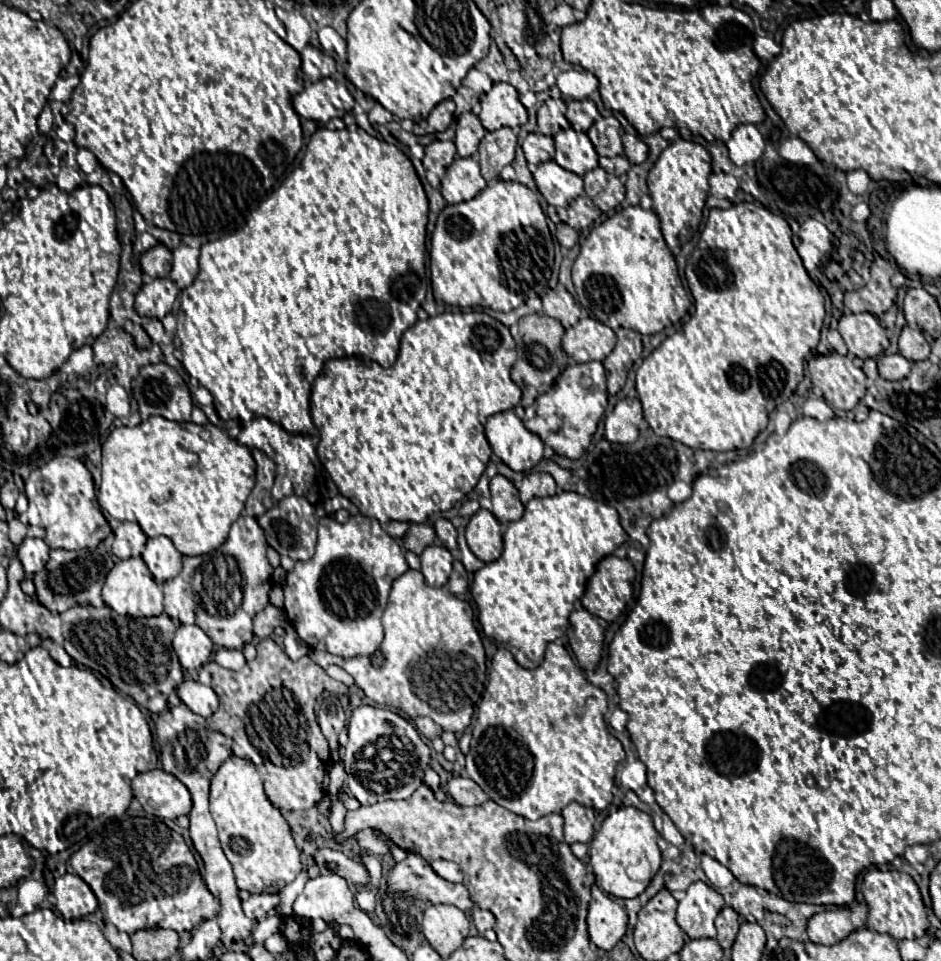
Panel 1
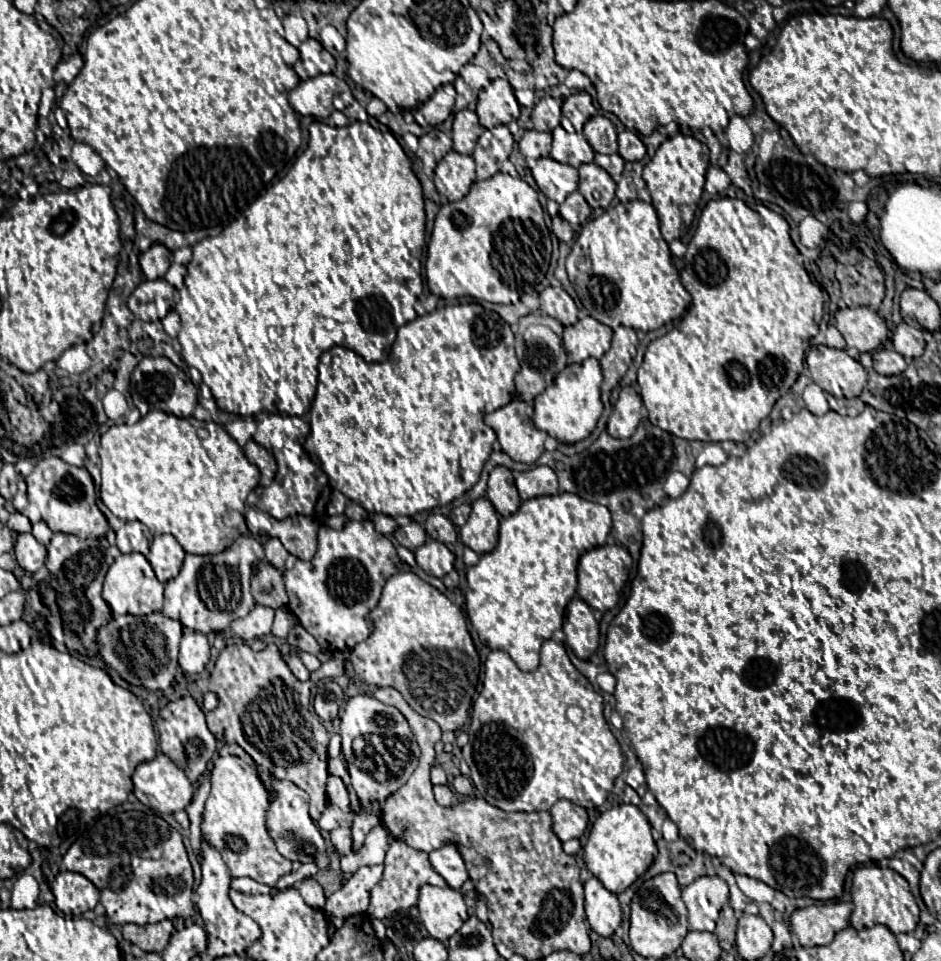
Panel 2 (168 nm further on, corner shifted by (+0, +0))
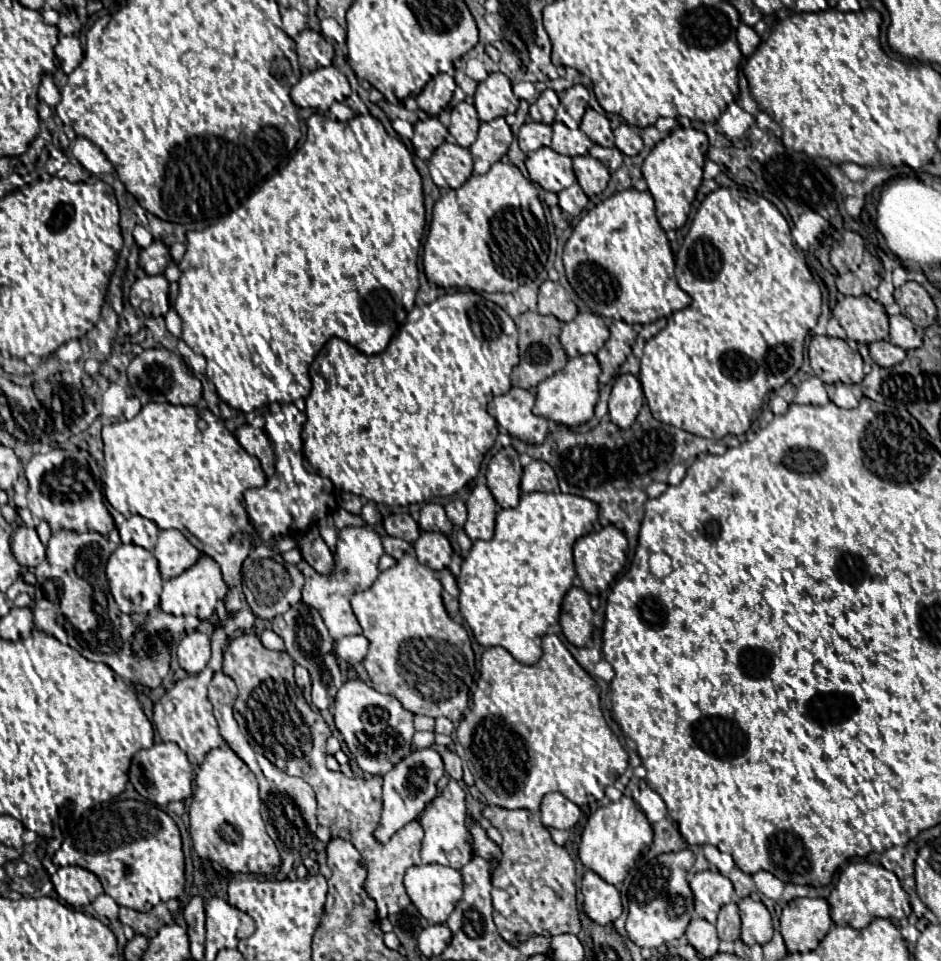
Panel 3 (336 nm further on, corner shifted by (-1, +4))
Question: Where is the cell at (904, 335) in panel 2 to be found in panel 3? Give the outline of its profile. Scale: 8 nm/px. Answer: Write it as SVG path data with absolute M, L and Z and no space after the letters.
M896 315L890 317L890 341L908 351L922 345L922 335L906 315Z

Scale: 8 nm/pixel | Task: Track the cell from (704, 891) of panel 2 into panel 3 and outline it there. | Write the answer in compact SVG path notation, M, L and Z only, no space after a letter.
M698 871L690 875L690 887L694 893L696 913L710 923L716 923L720 907L730 903L734 895L730 879L718 871Z

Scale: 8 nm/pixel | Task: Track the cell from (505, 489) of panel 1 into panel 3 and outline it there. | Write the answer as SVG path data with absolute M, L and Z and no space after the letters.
M502 447L488 463L486 479L500 507L516 507L520 497L520 477L522 463L514 447Z

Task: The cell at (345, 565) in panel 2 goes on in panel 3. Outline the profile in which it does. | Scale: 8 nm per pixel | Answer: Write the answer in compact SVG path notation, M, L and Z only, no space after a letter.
M344 527L338 533L338 545L336 545L336 555L334 555L334 571L330 575L320 575L316 573L306 561L300 561L298 567L306 577L304 589L302 589L302 601L308 603L310 607L318 609L330 635L334 639L342 639L348 635L358 635L362 633L360 623L356 621L352 607L350 607L350 599L354 593L368 589L374 579L378 577L378 559L384 555L382 549L382 541L378 537L378 533L374 529L366 527Z

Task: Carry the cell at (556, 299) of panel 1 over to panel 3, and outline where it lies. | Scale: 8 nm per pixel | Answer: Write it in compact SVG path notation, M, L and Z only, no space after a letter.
M544 281L538 291L538 313L554 315L558 321L570 321L578 315L574 301L560 283Z

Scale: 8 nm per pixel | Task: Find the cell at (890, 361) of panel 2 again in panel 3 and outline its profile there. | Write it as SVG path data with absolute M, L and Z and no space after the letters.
M874 341L868 347L870 347L870 357L880 367L892 367L892 365L898 365L906 359L906 351L890 341Z

